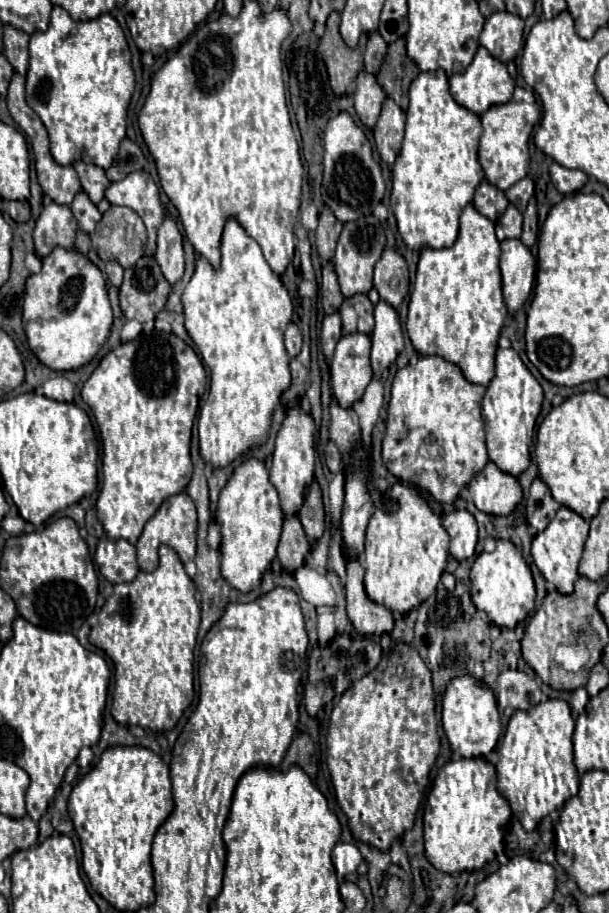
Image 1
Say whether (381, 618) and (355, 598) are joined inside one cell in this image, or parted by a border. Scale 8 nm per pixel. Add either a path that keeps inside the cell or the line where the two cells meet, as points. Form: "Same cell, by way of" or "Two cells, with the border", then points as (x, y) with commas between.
Same cell, by way of (364, 613)

